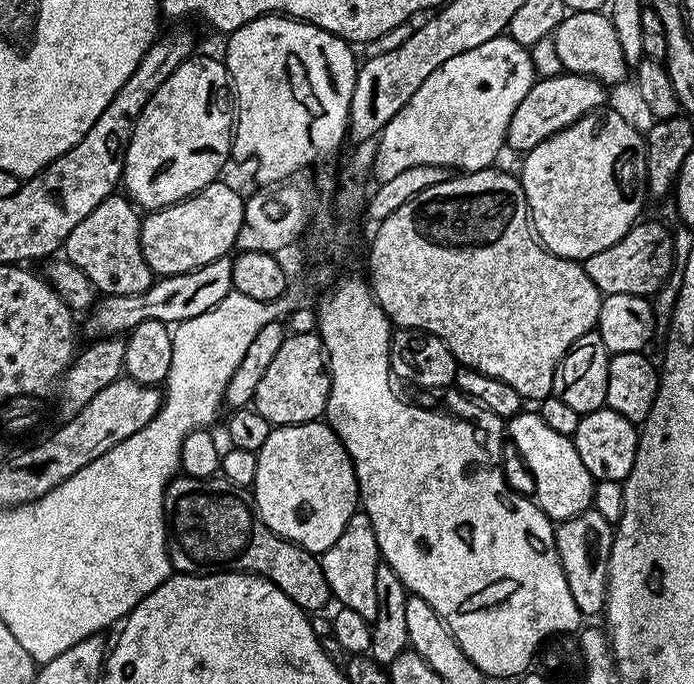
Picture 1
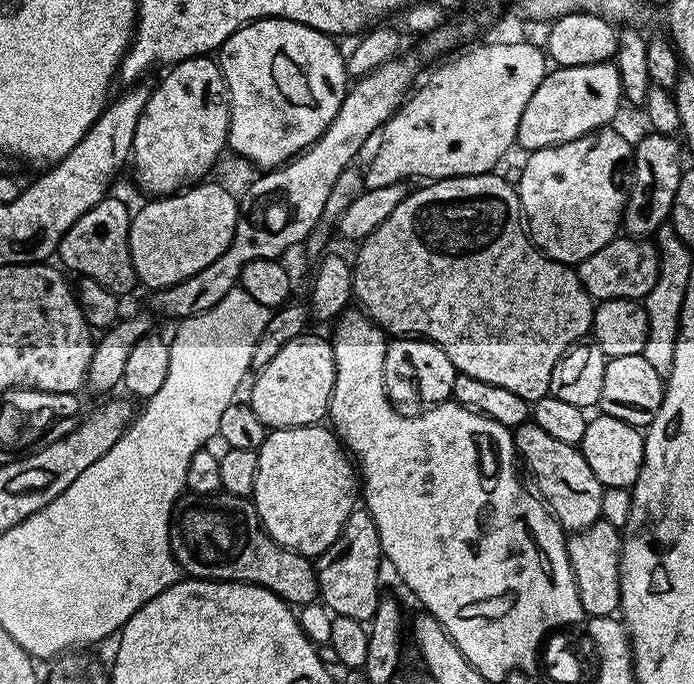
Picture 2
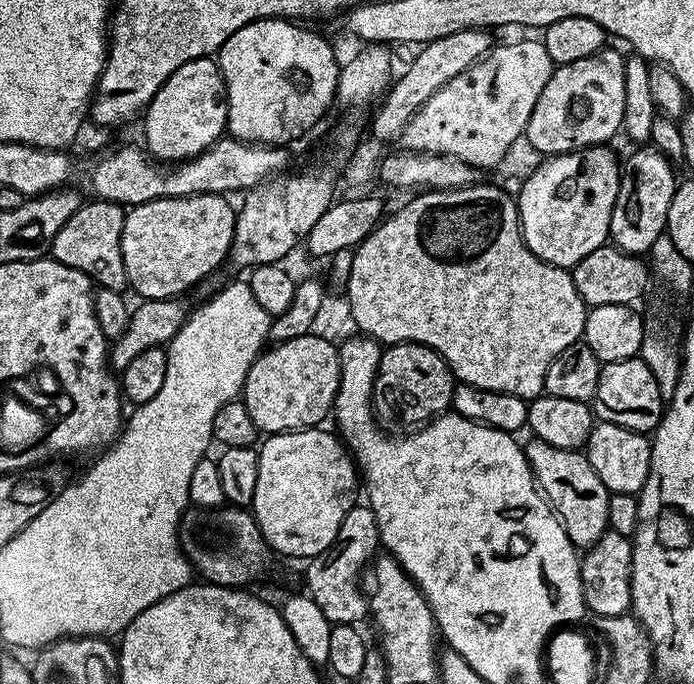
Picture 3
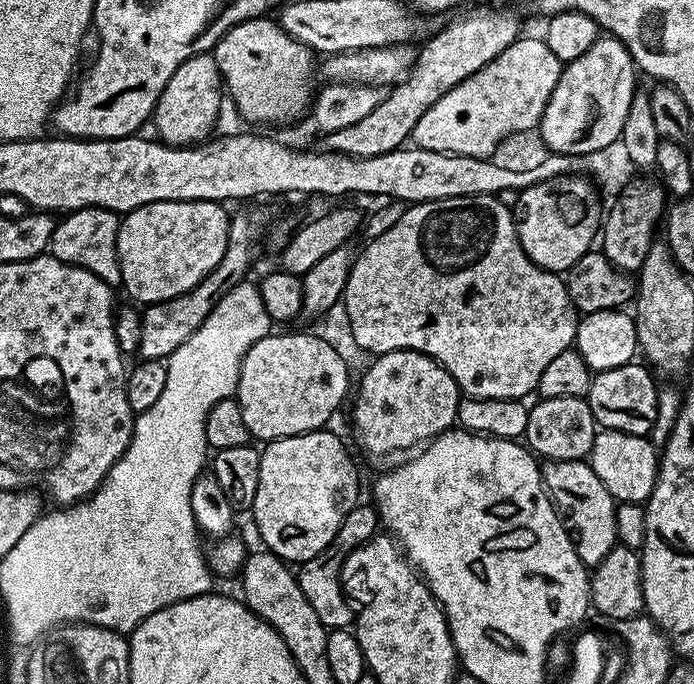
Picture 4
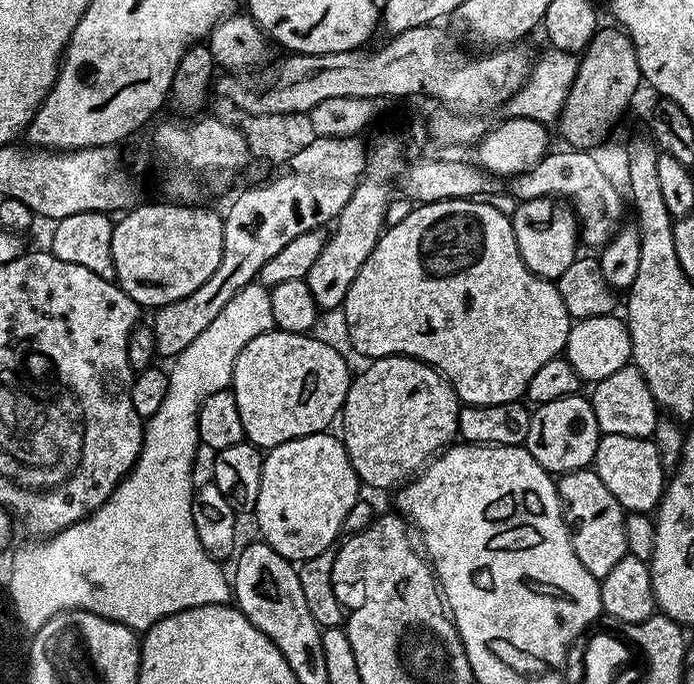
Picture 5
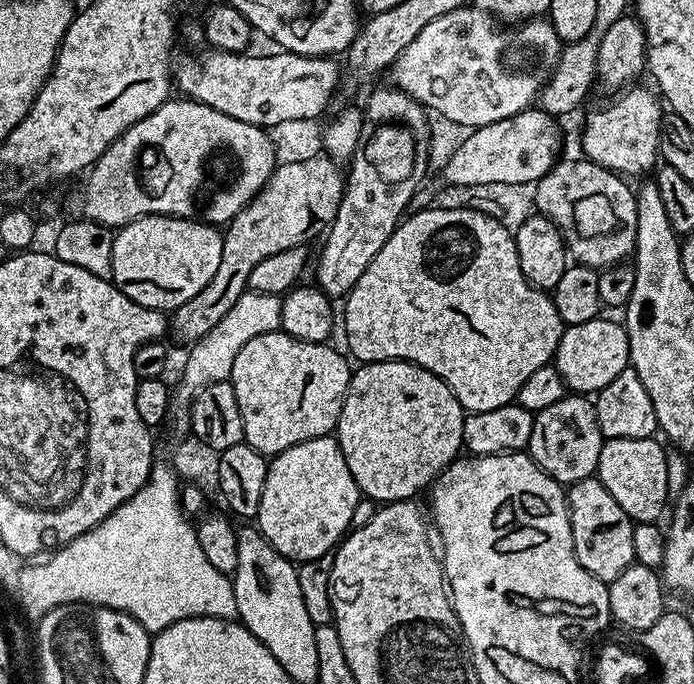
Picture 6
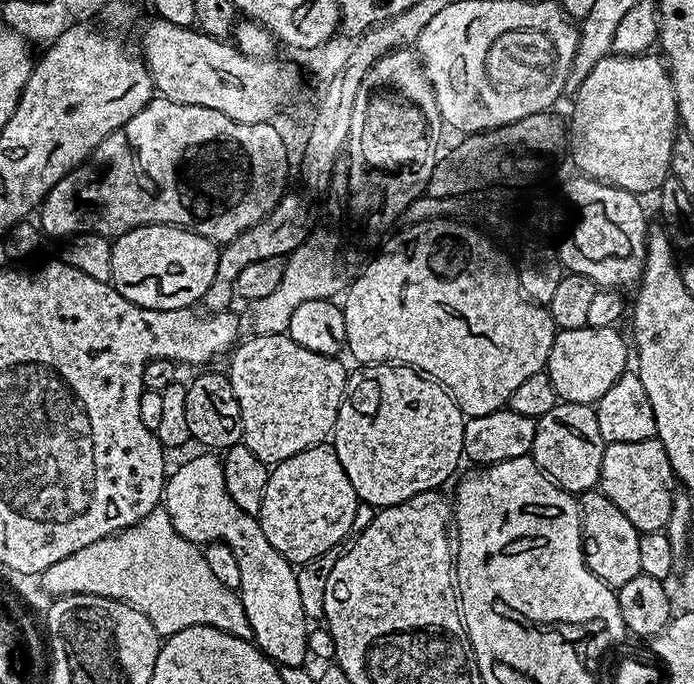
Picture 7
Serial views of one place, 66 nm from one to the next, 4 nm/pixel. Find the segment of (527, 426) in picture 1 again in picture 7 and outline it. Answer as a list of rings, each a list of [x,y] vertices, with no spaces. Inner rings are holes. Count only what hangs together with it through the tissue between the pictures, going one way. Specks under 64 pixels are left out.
[[[603,491],[585,492],[579,497],[580,530],[584,533],[584,560],[589,570],[613,590],[619,590],[630,582],[630,578],[641,575],[638,542],[640,533],[637,528],[610,502]]]

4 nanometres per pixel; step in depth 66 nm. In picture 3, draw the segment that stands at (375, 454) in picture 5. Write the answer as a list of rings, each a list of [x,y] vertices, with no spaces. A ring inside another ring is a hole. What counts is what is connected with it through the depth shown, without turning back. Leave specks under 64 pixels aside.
[[[389,344],[381,351],[372,387],[372,410],[381,425],[420,426],[452,406],[454,377],[446,361],[424,344]]]

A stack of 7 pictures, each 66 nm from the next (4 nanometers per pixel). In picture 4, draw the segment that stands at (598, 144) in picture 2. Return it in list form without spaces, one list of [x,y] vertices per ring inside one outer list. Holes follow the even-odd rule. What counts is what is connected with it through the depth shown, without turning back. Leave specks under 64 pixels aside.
[[[580,174],[564,175],[552,180],[538,182],[529,188],[518,192],[516,204],[514,203],[514,219],[516,221],[516,233],[520,239],[522,250],[540,268],[557,274],[567,273],[568,269],[578,262],[593,247],[592,239],[597,239],[602,228],[602,212],[595,208],[597,189],[591,179],[583,180]]]

